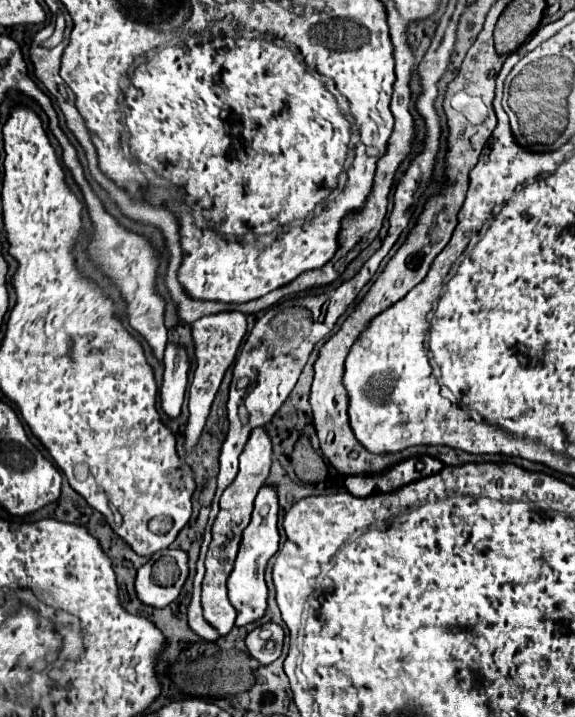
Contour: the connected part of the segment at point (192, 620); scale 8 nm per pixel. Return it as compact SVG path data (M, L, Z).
M192 588L190 604L188 604L188 628L200 636L206 642L218 640L218 632L202 618L202 608L200 608L200 588Z

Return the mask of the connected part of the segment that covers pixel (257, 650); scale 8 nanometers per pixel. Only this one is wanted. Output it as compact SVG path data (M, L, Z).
M262 624L246 636L246 648L252 658L262 666L272 664L280 658L284 646L284 630L278 624Z

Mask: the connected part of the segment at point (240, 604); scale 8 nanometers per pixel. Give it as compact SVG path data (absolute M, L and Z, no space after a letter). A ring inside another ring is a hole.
M264 486L254 502L254 512L248 528L242 534L238 558L234 570L228 578L228 600L236 610L236 626L246 626L260 620L268 608L268 588L264 582L264 570L268 560L276 554L280 534L278 534L278 498L274 486Z

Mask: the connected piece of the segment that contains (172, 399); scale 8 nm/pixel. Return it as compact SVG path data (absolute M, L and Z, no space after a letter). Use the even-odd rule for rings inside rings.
M168 344L164 354L164 382L160 388L162 410L168 418L178 418L188 384L188 356L184 348Z

